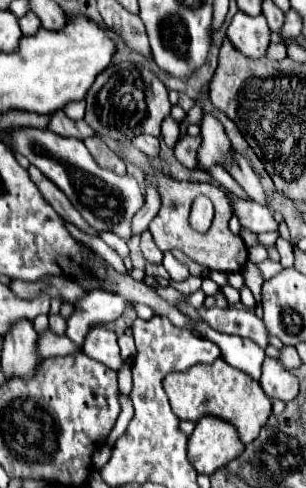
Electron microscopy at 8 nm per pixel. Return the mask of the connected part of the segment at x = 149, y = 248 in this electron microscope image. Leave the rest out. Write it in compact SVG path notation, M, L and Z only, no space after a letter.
M150 231L142 233L142 253L144 253L146 261L152 261L152 263L160 263L162 261L162 251L156 249L156 243L152 241Z

